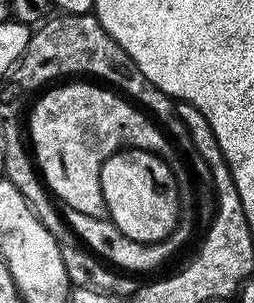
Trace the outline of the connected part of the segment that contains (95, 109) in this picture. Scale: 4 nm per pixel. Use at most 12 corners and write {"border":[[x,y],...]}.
{"border":[[68,81],[31,104],[45,187],[77,216],[107,216],[100,167],[173,140],[135,102]]}

